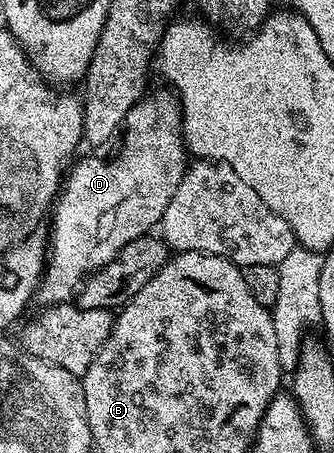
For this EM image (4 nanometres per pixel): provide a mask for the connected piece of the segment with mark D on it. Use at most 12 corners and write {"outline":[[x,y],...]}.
{"outline":[[149,93],[114,159],[72,164],[37,294],[68,302],[160,224],[187,166]]}

